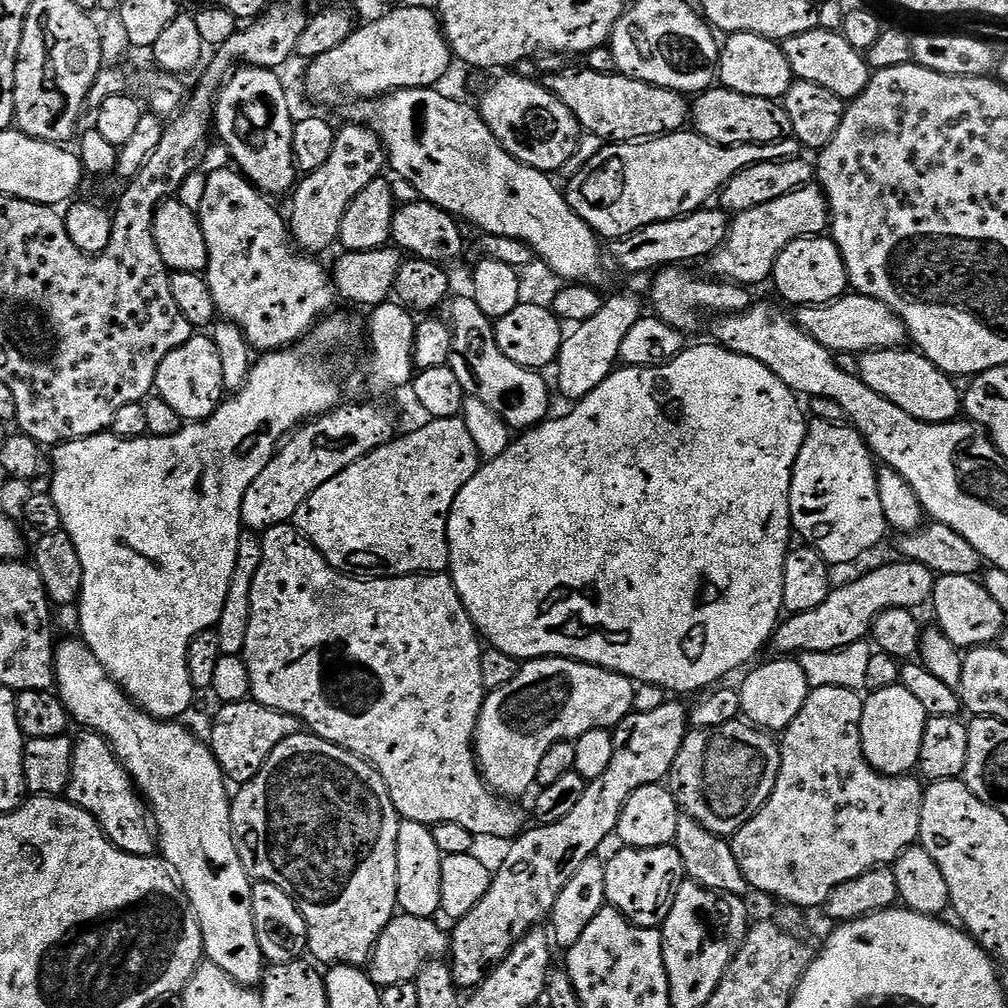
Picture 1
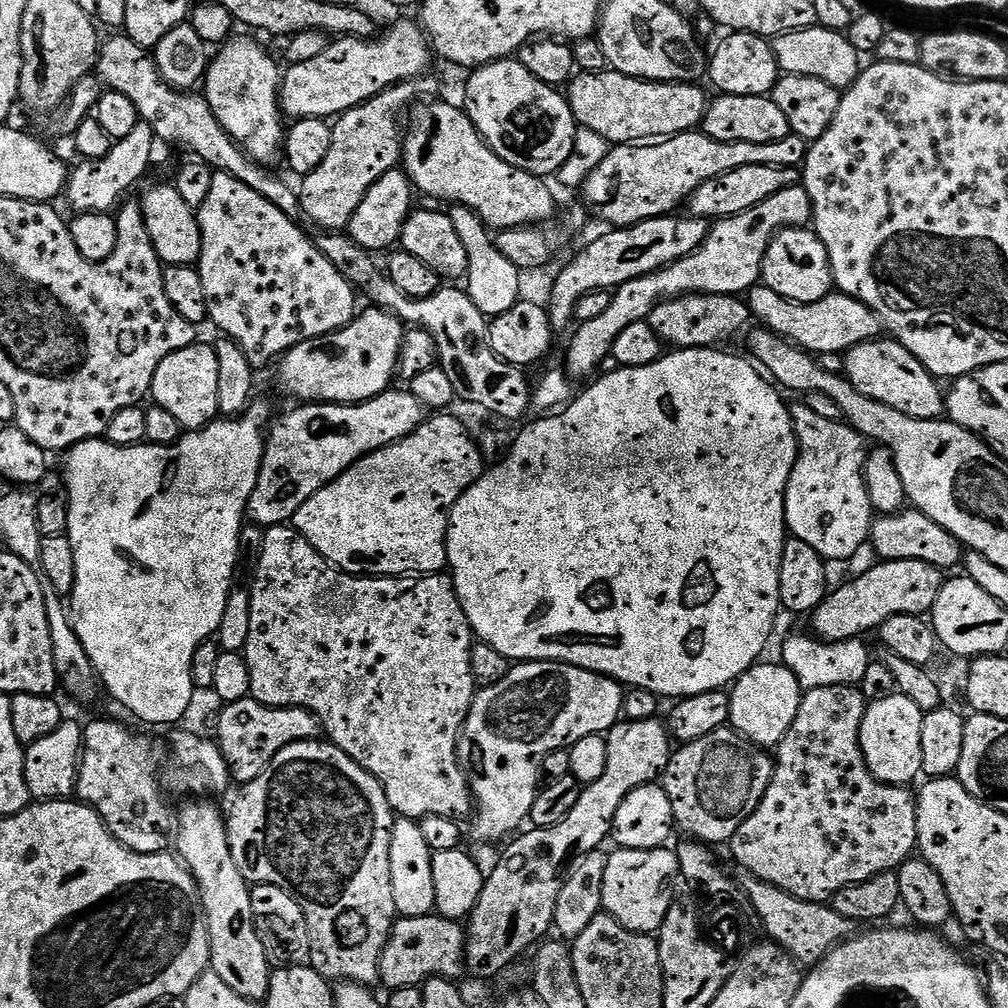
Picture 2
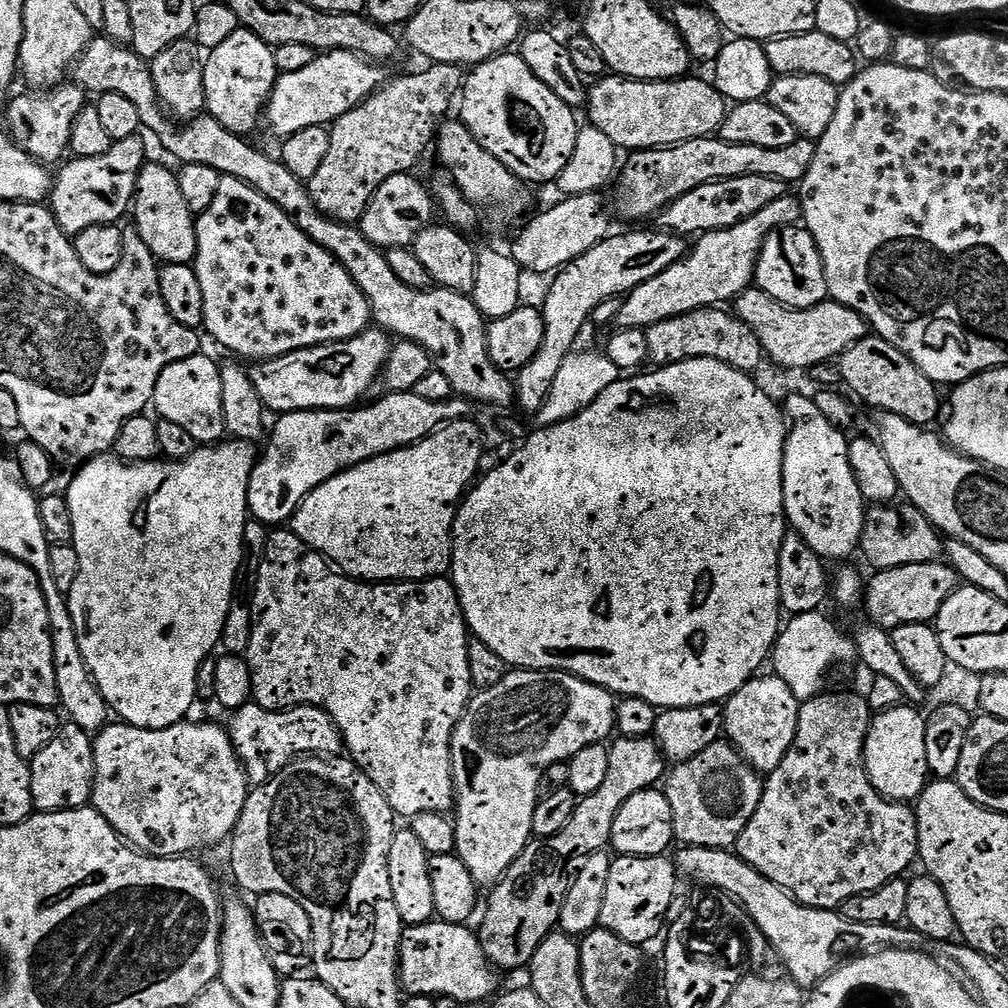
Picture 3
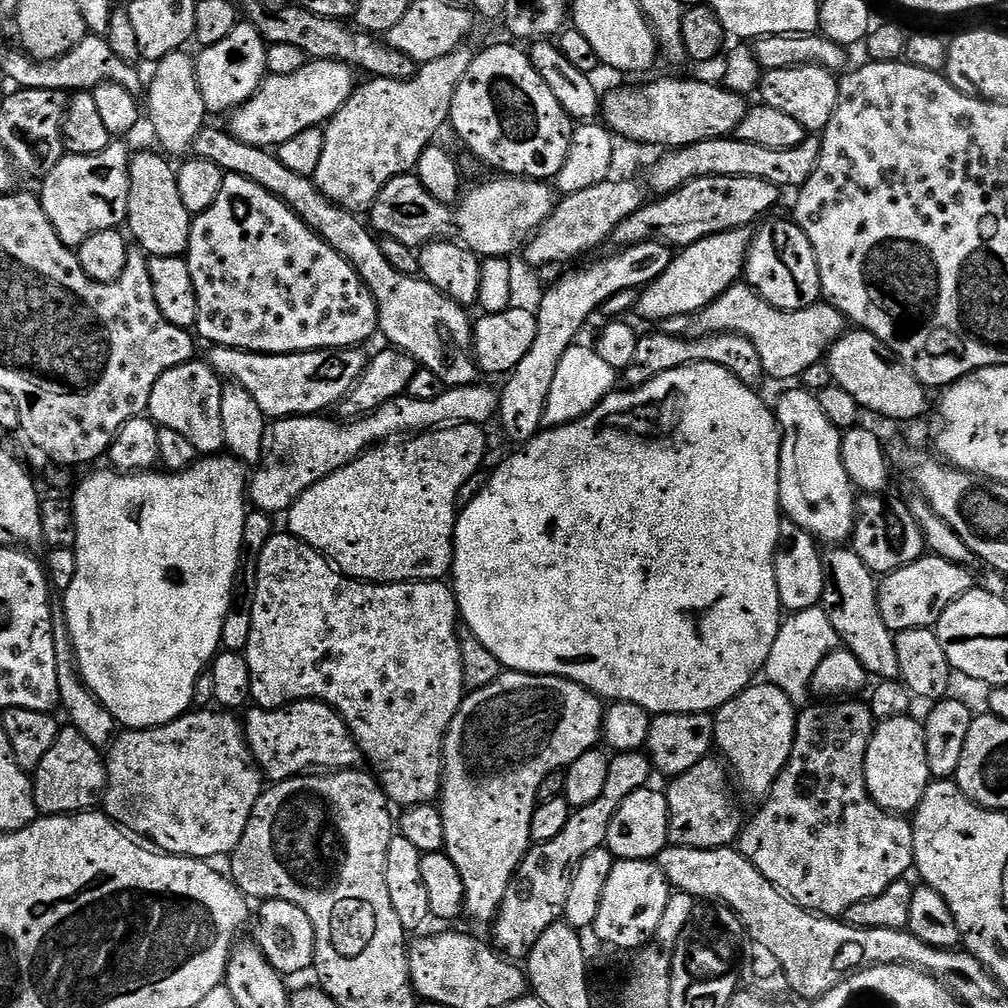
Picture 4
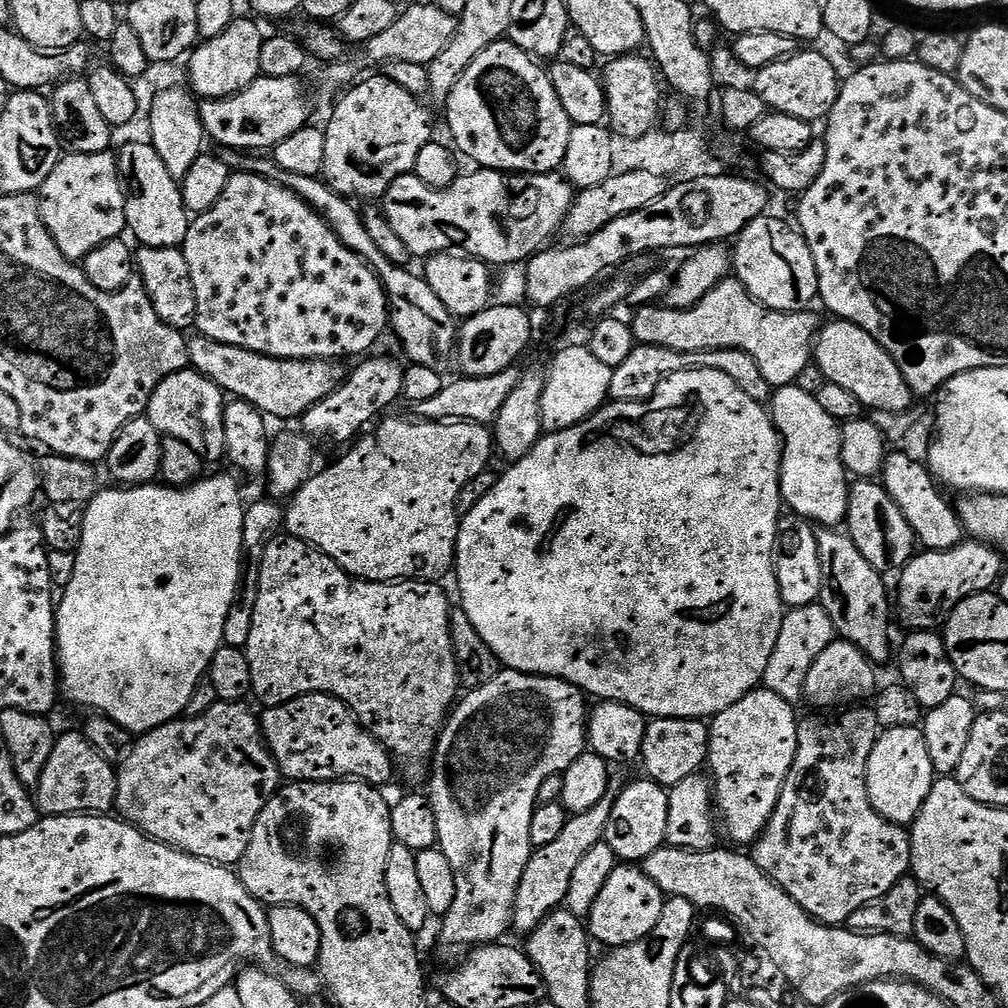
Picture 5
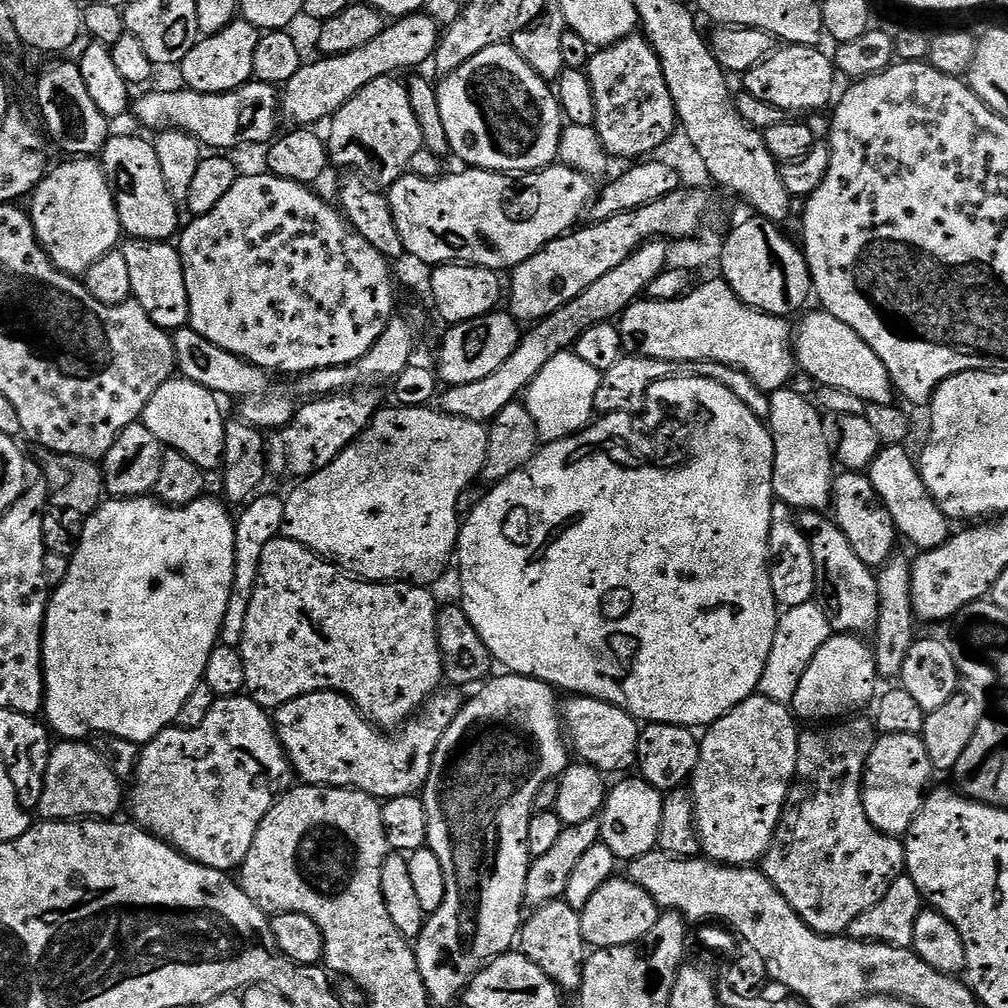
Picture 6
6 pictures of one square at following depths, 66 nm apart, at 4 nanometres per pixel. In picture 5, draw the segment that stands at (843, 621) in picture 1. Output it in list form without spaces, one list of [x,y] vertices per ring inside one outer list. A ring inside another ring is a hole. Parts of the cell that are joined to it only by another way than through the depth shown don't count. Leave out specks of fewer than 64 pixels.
[[[961,542],[945,552],[921,551],[913,555],[899,573],[900,585],[894,588],[895,611],[896,608],[900,611],[905,629],[935,629],[943,625],[948,615],[966,598],[993,591],[1005,571],[1003,563],[1005,561],[996,549],[979,542]]]

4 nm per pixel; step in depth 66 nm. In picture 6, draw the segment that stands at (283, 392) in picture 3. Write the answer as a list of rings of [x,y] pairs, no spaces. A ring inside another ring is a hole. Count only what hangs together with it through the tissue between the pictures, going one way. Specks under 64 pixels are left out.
[[[191,326],[177,328],[171,333],[176,366],[179,375],[190,382],[198,382],[198,386],[206,386],[206,390],[215,392],[217,397],[237,396],[243,402],[249,398],[260,398],[268,388],[269,373],[263,368],[254,366],[238,354],[230,354],[230,350],[222,350],[222,346],[214,346],[206,338],[202,338]]]

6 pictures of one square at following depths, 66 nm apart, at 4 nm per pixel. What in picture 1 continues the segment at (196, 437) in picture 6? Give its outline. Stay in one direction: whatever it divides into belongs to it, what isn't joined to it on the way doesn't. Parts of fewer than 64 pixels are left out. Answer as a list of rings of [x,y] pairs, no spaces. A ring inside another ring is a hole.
[[[194,334],[186,343],[178,346],[178,350],[166,354],[166,358],[162,358],[162,366],[158,366],[154,392],[155,395],[161,396],[173,410],[178,410],[178,414],[186,422],[210,418],[210,414],[216,412],[226,396],[226,389],[222,382],[222,361],[218,359],[218,346],[214,346],[211,335]]]

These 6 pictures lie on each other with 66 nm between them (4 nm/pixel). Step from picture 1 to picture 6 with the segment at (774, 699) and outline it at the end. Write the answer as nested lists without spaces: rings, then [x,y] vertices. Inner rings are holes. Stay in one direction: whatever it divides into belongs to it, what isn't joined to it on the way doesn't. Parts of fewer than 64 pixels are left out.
[[[754,694],[708,725],[700,740],[698,766],[693,770],[690,781],[692,807],[696,809],[696,835],[707,859],[733,866],[752,866],[763,861],[780,825],[784,803],[788,800],[788,791],[796,776],[800,732],[795,723],[797,721],[789,705]]]

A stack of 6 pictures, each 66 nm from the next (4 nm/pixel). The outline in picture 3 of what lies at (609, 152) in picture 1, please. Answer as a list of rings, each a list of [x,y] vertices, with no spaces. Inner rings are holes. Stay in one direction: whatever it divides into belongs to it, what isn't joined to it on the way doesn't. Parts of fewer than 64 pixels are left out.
[[[719,138],[691,140],[669,148],[645,148],[631,153],[628,165],[621,167],[620,212],[628,220],[640,220],[643,216],[655,217],[667,204],[672,204],[682,194],[694,190],[712,180],[725,180],[739,176],[765,176],[778,178],[785,186],[803,180],[810,162],[814,162],[816,141],[797,138],[785,148],[763,148],[731,144]]]

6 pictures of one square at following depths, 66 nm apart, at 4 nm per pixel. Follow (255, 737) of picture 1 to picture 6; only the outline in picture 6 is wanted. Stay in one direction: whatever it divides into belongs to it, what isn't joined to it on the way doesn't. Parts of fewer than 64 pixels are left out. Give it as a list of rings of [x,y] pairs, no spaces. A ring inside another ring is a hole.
[[[437,690],[427,704],[403,725],[402,733],[389,734],[378,730],[377,725],[365,718],[356,705],[340,692],[311,692],[293,700],[287,700],[281,708],[275,709],[274,723],[276,736],[292,763],[293,773],[300,776],[305,785],[327,786],[329,788],[355,788],[357,792],[365,792],[367,796],[374,796],[377,800],[393,800],[399,796],[414,796],[423,789],[430,774],[432,756],[436,753],[438,742],[442,734],[454,722],[462,707],[461,693],[456,690],[444,692]]]

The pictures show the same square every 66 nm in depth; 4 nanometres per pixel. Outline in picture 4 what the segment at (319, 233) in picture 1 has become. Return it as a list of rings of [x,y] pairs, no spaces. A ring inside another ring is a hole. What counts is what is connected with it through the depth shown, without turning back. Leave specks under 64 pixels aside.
[[[461,46],[442,58],[434,58],[434,62],[419,65],[411,80],[372,78],[367,81],[369,84],[361,83],[346,106],[342,106],[342,110],[338,110],[335,118],[328,121],[324,128],[322,158],[318,161],[314,177],[318,190],[322,190],[330,202],[346,210],[357,214],[367,213],[391,180],[409,175],[415,169],[423,152],[437,139],[435,136],[439,134],[440,127],[449,123],[456,88],[462,82],[466,70],[470,70],[473,59],[474,52],[468,46]]]

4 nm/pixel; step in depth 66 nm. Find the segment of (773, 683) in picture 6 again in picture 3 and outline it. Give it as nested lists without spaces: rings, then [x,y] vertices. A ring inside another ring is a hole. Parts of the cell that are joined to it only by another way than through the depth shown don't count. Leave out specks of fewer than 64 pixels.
[[[823,611],[807,612],[792,616],[781,627],[780,635],[776,637],[776,645],[770,653],[770,668],[786,686],[790,686],[790,694],[798,701],[806,701],[819,696],[825,691],[824,679],[828,671],[835,664],[848,664],[857,659],[856,642],[851,635],[848,636],[832,620],[824,617]]]

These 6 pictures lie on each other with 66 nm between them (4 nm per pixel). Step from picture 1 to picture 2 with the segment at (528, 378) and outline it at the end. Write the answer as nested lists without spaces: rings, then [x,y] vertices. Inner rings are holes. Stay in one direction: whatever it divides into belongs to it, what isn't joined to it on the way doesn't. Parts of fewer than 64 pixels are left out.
[[[320,232],[315,237],[318,250],[334,262],[340,273],[352,283],[353,288],[369,296],[377,308],[392,312],[405,325],[426,330],[436,343],[438,367],[450,377],[457,397],[468,404],[477,404],[504,420],[520,420],[529,415],[532,407],[533,385],[523,376],[521,369],[508,364],[492,353],[488,344],[489,317],[474,306],[467,291],[460,286],[444,286],[430,298],[410,298],[390,282],[383,271],[376,269],[373,253],[366,251],[344,232]]]

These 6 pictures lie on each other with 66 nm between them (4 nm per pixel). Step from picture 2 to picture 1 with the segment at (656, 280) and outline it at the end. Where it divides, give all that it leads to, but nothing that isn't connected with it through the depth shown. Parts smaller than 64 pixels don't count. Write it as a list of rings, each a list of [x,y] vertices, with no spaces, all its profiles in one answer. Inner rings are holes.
[[[815,183],[807,184],[805,188],[782,194],[782,198],[774,198],[774,202],[762,202],[762,206],[754,206],[754,210],[735,213],[724,241],[707,258],[706,265],[715,279],[745,286],[760,284],[771,277],[777,258],[790,242],[823,237],[829,228],[828,200],[824,191]],[[608,296],[604,304],[586,322],[575,325],[565,335],[560,347],[560,357],[554,365],[556,384],[571,402],[579,402],[593,392],[617,367],[622,342],[630,334],[630,326],[642,319],[640,300],[636,296]]]

